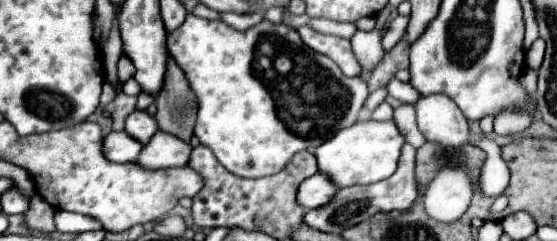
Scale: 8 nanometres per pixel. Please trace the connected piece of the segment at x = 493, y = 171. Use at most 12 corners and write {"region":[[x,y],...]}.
{"region":[[488,135],[476,145],[488,153],[480,169],[484,197],[500,197],[508,187],[510,171],[500,147]]}

